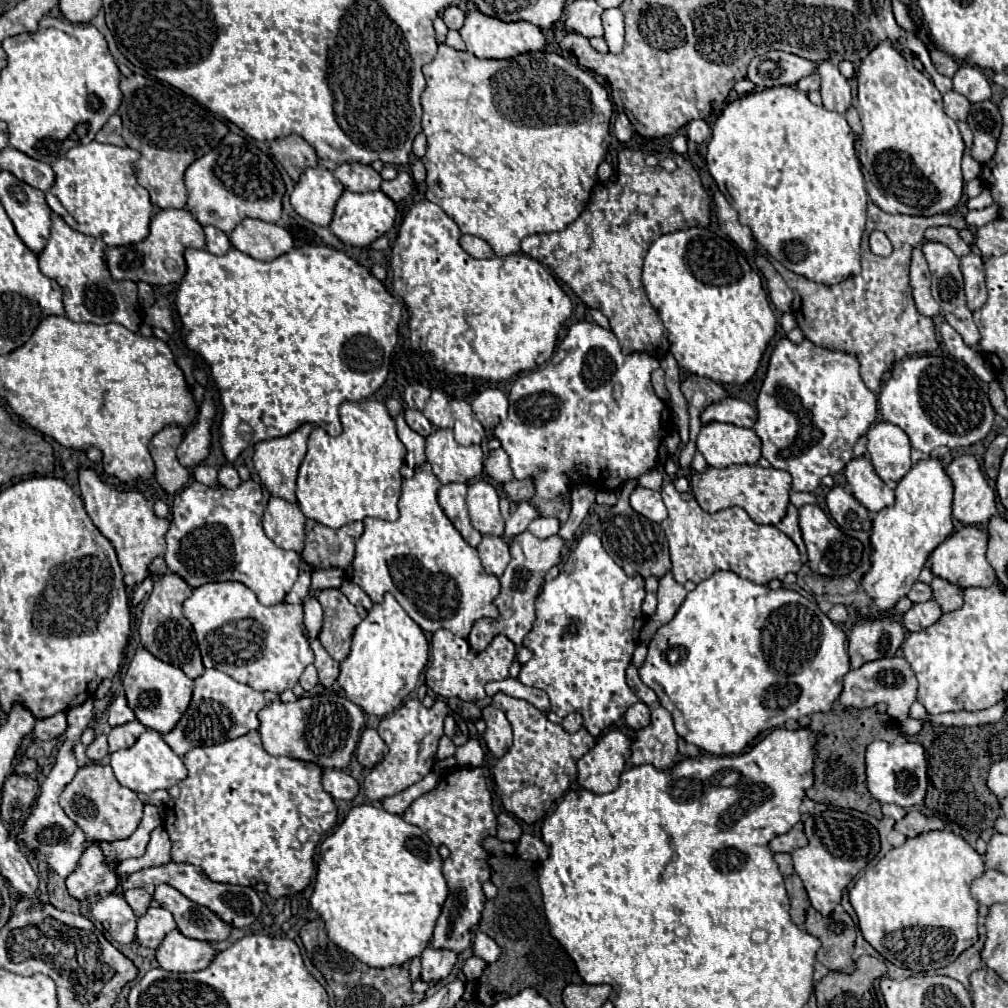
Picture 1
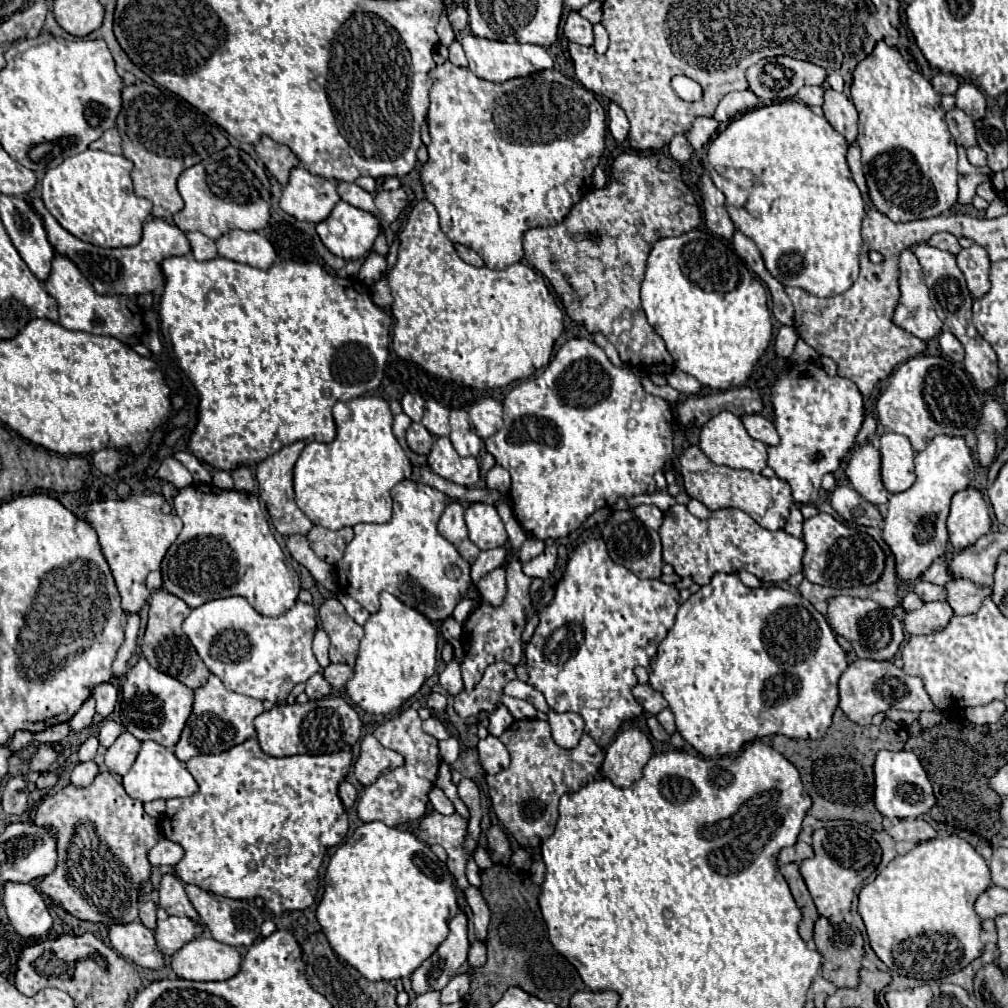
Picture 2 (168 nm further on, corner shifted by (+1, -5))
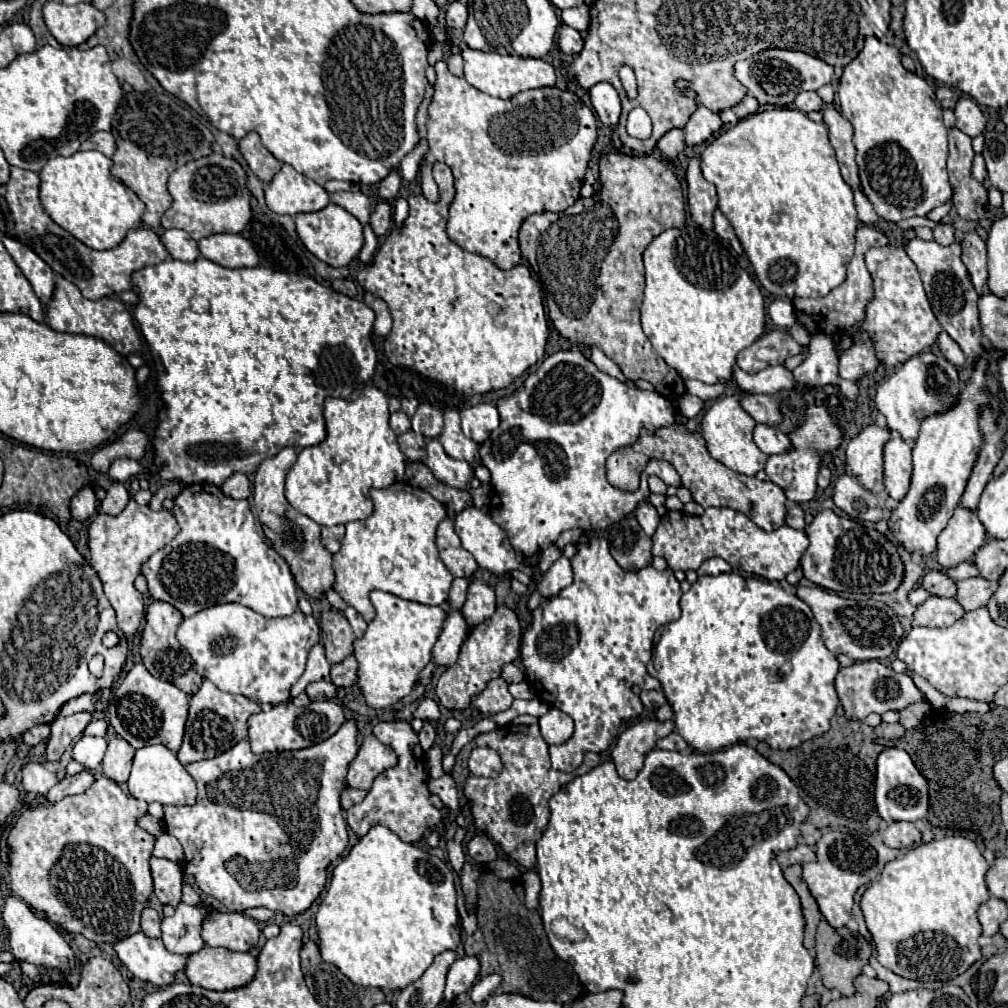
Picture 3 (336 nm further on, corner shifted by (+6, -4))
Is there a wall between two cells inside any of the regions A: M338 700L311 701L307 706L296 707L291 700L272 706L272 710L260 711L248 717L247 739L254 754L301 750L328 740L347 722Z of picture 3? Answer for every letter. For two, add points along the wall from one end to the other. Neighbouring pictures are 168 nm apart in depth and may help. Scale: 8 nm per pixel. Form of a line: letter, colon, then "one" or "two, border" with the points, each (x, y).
A: one

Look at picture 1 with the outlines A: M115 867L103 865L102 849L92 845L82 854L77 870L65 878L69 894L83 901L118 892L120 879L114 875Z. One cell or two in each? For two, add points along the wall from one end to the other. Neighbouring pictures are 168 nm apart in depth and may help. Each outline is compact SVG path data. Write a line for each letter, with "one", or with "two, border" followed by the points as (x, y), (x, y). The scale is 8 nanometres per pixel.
A: one

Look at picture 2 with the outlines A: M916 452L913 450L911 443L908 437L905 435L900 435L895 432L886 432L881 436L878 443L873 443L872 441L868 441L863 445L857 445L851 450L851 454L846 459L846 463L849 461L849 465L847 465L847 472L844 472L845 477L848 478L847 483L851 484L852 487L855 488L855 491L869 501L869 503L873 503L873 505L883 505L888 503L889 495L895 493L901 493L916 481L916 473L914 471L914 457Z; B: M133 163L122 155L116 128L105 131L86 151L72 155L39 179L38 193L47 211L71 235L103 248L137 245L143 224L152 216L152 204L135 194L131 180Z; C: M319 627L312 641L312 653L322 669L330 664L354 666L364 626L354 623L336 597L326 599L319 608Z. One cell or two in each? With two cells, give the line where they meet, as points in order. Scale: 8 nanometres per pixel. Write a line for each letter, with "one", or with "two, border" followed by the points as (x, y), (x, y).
A: two, border (877, 443), (880, 457), (880, 475), (884, 488), (889, 494)
B: two, border (88, 148), (100, 149), (121, 155)
C: two, border (319, 627), (325, 631), (329, 639), (327, 656), (331, 663)

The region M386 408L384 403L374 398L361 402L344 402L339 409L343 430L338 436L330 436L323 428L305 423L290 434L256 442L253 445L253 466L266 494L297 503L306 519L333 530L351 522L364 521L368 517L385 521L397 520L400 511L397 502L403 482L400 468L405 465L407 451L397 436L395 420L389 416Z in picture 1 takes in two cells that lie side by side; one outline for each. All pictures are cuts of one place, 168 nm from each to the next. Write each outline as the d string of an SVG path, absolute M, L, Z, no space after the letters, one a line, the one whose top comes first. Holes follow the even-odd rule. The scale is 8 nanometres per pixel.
M374 398L361 402L344 402L339 409L343 430L338 436L330 436L323 428L313 427L307 440L306 457L300 464L295 491L297 505L306 519L333 530L351 522L364 521L368 517L385 521L397 520L400 511L397 502L403 482L400 468L405 465L407 451L397 436L395 420L389 416L386 408L384 403Z
M305 423L300 425L294 432L290 432L290 434L262 440L253 445L253 466L260 477L260 483L263 485L266 494L280 496L289 502L297 503L295 491L298 472L300 464L306 457L306 451L308 451L307 440L312 429L312 423Z

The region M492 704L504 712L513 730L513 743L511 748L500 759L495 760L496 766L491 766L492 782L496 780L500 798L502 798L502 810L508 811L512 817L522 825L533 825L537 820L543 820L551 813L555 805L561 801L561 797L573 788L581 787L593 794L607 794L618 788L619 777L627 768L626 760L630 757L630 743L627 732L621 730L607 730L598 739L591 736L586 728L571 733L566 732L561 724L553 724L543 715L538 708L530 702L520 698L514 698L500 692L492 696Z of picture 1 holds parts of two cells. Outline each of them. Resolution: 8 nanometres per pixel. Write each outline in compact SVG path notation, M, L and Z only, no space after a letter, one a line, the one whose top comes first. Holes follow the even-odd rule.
M500 692L492 696L492 704L504 712L513 730L511 748L491 766L492 782L496 780L502 810L508 811L522 825L533 825L551 813L561 797L576 786L577 760L595 746L596 739L586 728L571 733L561 724L553 724L530 702Z
M607 730L596 739L595 746L577 760L576 786L593 794L607 794L618 788L619 777L630 757L627 732Z

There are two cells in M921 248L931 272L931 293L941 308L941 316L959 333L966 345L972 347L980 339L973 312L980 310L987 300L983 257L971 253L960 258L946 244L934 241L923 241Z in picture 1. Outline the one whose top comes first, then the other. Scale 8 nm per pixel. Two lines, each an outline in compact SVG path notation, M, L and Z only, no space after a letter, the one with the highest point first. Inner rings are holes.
M923 241L921 248L931 272L931 293L941 308L941 316L959 333L959 337L964 339L966 345L972 347L980 339L980 333L974 323L973 312L966 306L965 282L960 269L960 257L956 256L946 244L940 242Z
M973 253L962 256L960 269L965 282L966 306L971 312L976 312L987 300L984 259Z

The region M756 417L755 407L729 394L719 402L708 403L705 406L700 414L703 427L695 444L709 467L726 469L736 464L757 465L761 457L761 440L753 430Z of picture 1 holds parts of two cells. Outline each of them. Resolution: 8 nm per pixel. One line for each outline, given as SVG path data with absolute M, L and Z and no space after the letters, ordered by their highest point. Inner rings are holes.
M728 394L719 402L708 403L700 414L700 422L702 426L722 422L753 429L756 417L755 407L743 399Z
M712 422L703 426L695 444L711 468L757 465L761 457L761 440L754 430L730 423Z

